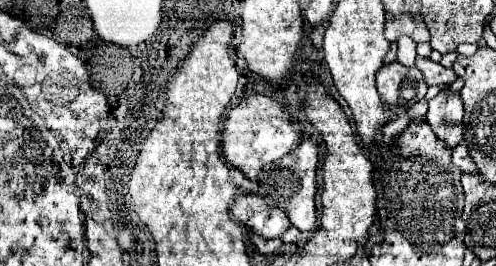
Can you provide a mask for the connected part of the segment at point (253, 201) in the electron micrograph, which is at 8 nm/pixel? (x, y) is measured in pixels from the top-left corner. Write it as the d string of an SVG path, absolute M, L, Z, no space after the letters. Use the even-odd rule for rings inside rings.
M254 193L238 197L230 209L232 217L246 225L252 233L264 239L276 239L286 233L290 221L282 209L266 205L266 201Z

